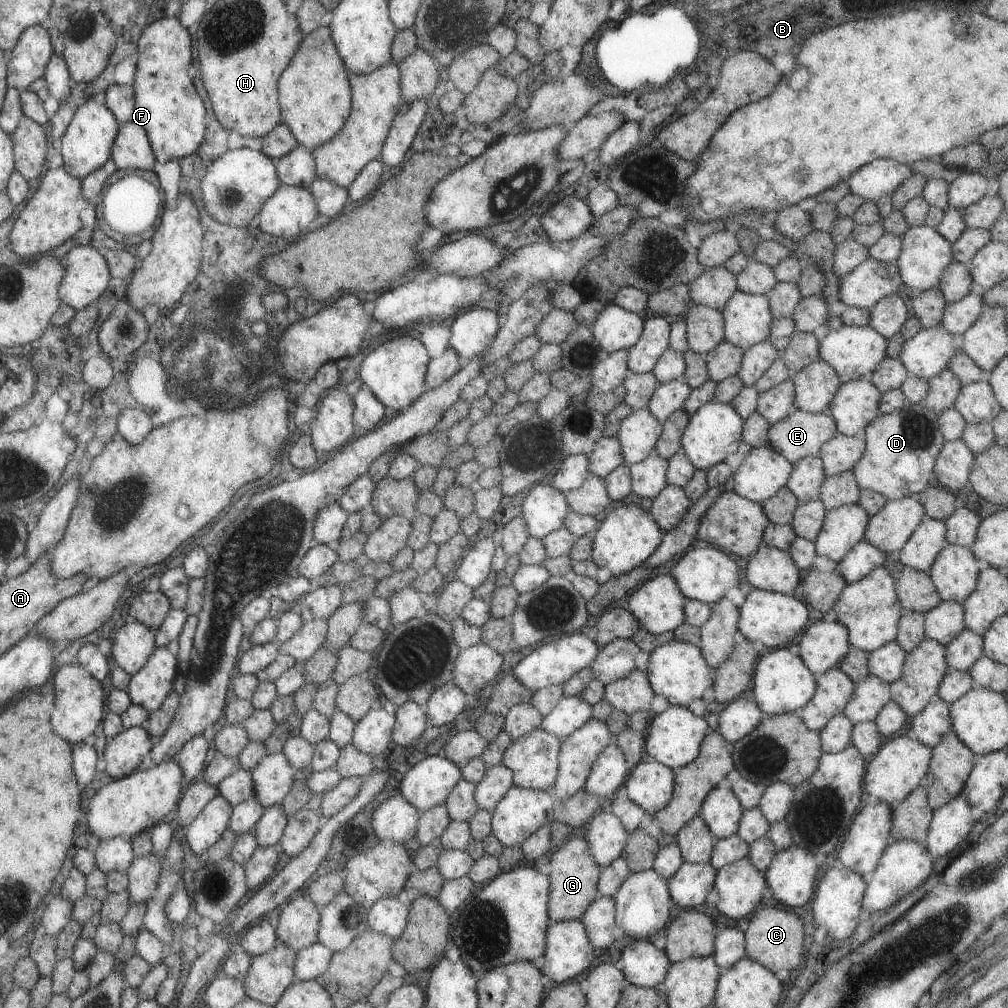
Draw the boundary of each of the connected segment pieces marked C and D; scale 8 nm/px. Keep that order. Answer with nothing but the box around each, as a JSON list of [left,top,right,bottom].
[[742,906,805,974],[850,404,944,501]]

